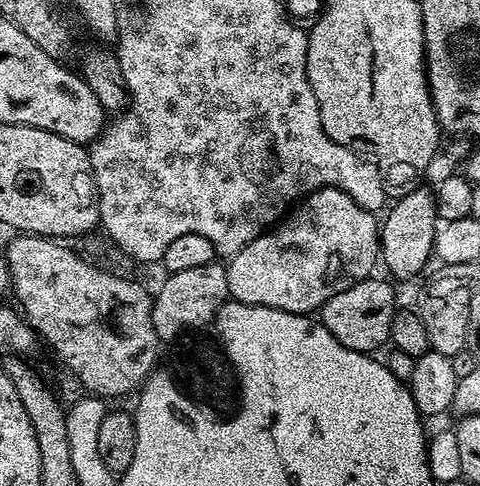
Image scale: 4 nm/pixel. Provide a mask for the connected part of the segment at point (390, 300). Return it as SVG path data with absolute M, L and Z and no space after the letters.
M376 280L354 283L346 291L325 301L318 309L320 324L326 327L326 331L330 331L330 335L334 335L334 339L338 339L338 343L369 355L375 354L381 347L389 344L390 323L398 308L396 293L391 285L393 282Z

